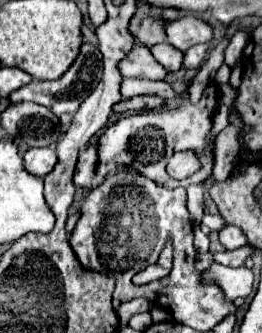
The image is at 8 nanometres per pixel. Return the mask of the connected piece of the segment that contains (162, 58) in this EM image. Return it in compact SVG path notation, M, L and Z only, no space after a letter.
M160 43L152 47L152 55L156 57L156 61L160 65L164 65L168 71L178 71L182 67L184 61L184 53L176 51L176 47L168 45L168 43Z

